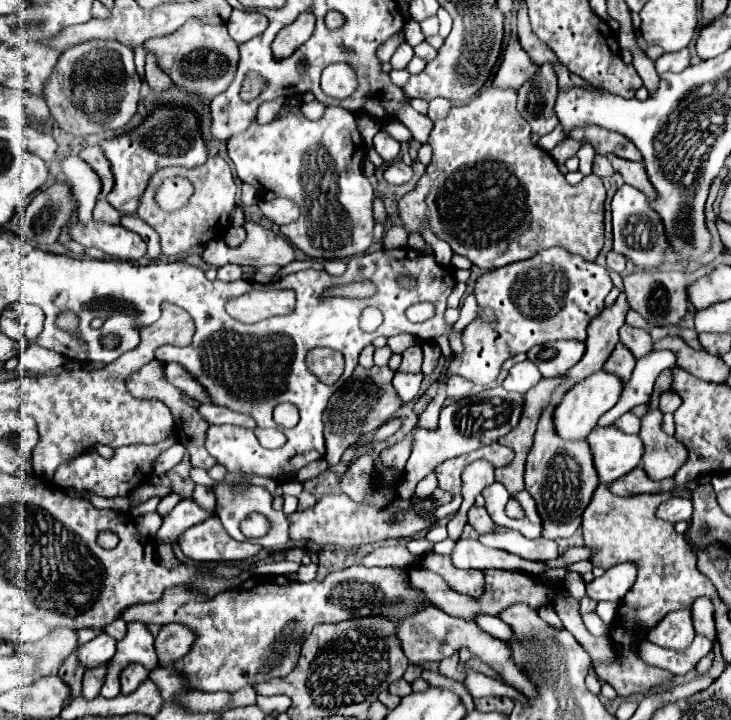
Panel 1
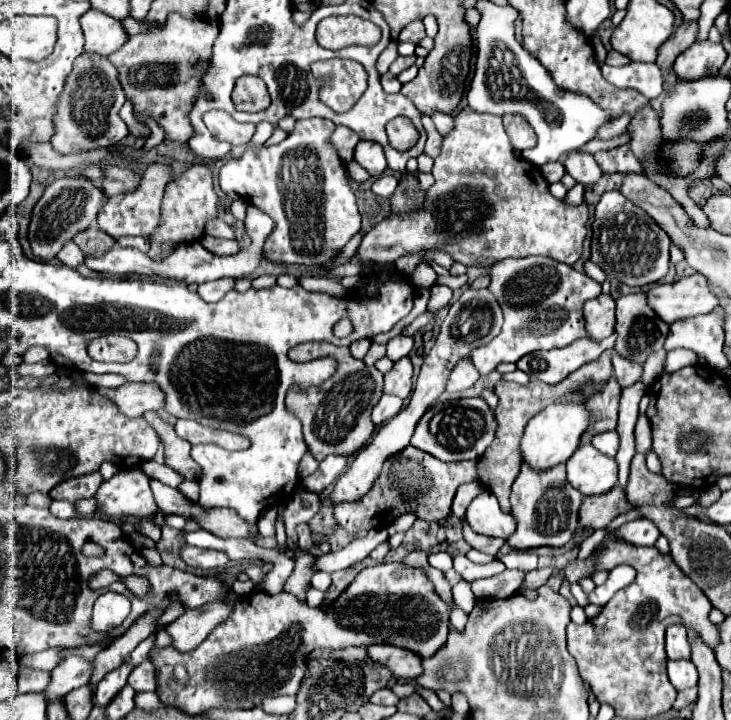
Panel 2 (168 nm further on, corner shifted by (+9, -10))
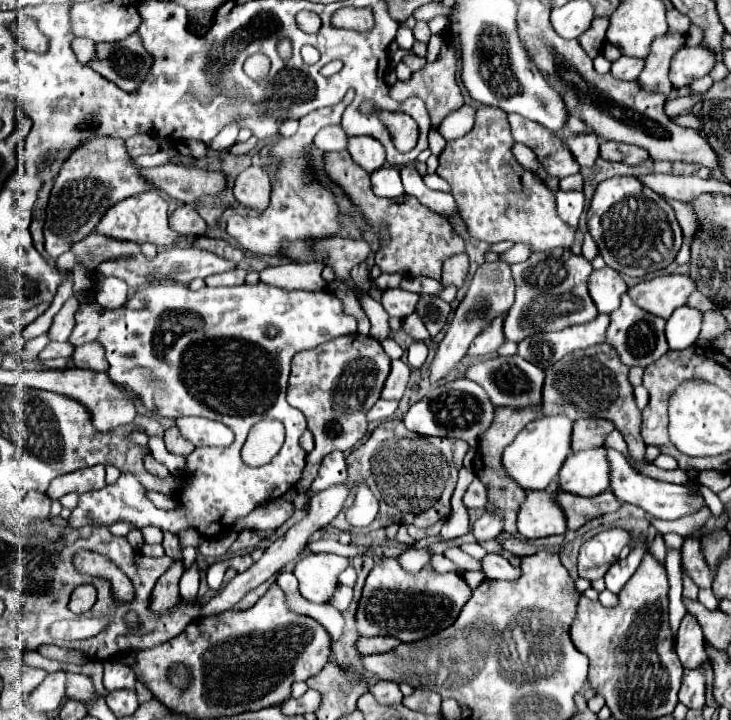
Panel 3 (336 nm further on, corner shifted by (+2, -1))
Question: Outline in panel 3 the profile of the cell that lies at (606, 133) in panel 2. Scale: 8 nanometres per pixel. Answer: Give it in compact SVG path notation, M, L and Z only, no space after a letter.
M568 118L568 126L564 130L566 136L578 136L578 134L584 134L586 132L586 124L580 122L580 118Z

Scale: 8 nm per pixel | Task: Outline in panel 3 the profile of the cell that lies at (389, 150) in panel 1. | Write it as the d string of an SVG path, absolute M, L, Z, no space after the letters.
M354 136L348 140L348 152L352 154L354 162L360 164L364 170L374 172L386 162L384 146L370 136Z

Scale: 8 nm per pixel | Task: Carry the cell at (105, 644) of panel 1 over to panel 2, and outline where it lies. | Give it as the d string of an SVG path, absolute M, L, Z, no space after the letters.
M71 655L67 659L63 659L53 671L51 671L51 681L47 685L47 689L43 691L45 701L57 701L63 699L69 691L87 685L91 677L91 661L85 661L77 655Z

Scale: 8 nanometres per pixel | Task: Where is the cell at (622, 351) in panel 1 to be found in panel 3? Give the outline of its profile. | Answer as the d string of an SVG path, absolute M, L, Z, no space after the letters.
M588 418L578 420L572 430L572 452L588 450L604 444L604 438L614 430L614 422L606 418Z

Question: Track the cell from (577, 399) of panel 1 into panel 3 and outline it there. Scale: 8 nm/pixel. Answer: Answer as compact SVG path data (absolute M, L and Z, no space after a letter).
M554 414L554 416L542 416L532 420L518 436L516 440L504 450L502 464L522 488L530 490L542 490L546 488L554 478L558 478L558 472L572 452L570 448L570 434L572 434L574 422L566 414Z

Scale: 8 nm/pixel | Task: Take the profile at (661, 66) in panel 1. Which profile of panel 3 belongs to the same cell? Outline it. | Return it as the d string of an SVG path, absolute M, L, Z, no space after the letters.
M620 56L616 62L612 62L612 76L620 80L636 80L638 74L644 68L642 58L632 58L632 56Z

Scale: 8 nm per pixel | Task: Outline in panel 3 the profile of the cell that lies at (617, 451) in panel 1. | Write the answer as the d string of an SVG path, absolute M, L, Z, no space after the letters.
M590 448L570 454L560 470L560 490L578 496L596 496L610 488L610 462L606 448Z

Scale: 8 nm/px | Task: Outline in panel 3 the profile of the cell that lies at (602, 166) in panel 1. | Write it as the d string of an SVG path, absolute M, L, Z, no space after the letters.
M588 132L588 134L580 134L580 136L572 136L566 140L566 146L568 150L574 154L576 162L582 166L582 168L592 168L596 164L596 160L600 158L598 156L598 148L600 148L600 142L598 142L598 136L594 132Z

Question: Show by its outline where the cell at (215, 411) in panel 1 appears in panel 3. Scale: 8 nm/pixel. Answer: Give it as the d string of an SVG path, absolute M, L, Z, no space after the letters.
M188 416L178 418L176 426L194 446L230 446L234 442L234 432L216 420Z

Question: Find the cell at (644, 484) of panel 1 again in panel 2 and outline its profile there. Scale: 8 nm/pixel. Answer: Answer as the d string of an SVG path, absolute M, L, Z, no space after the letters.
M613 487L603 495L583 497L579 507L579 527L585 531L597 531L607 527L617 515L629 511L631 511L631 503L627 503L619 487Z

